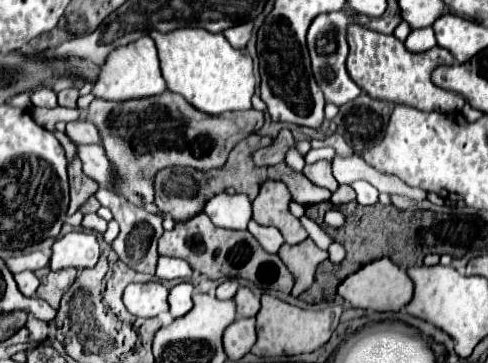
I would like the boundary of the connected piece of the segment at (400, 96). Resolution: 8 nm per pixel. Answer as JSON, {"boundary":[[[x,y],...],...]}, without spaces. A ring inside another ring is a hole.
{"boundary":[[[351,23],[347,27],[347,43],[349,43],[347,71],[351,79],[371,97],[411,105],[421,111],[441,111],[441,113],[459,111],[465,105],[465,99],[461,95],[445,91],[433,85],[431,81],[431,73],[435,67],[455,63],[455,57],[447,49],[433,47],[425,53],[411,53],[395,35],[377,33],[357,23]]]}

